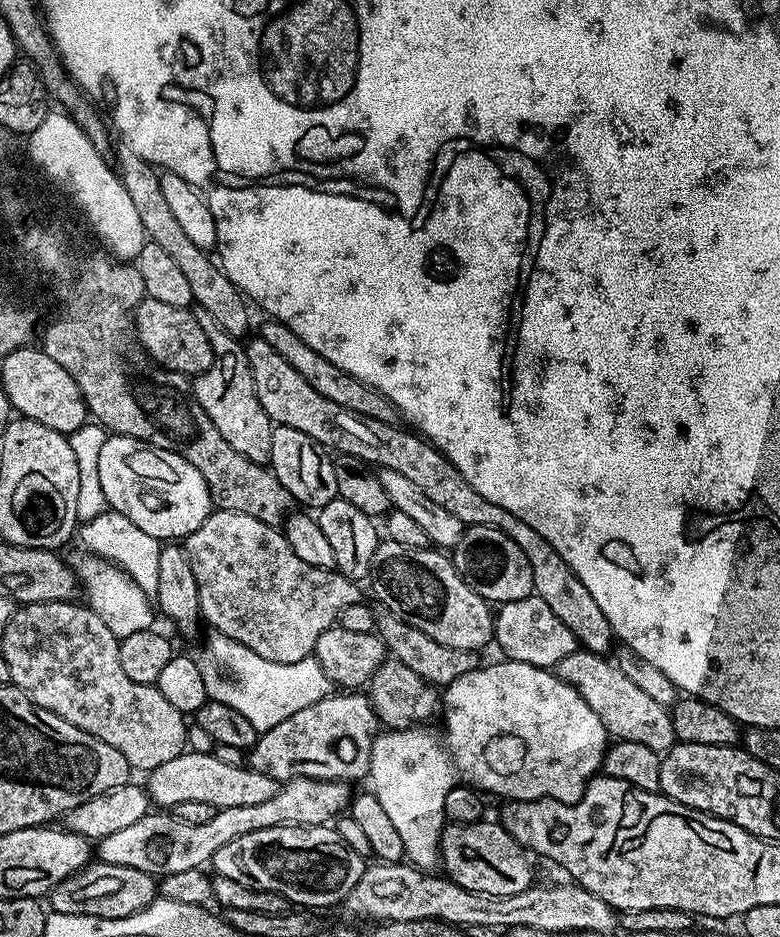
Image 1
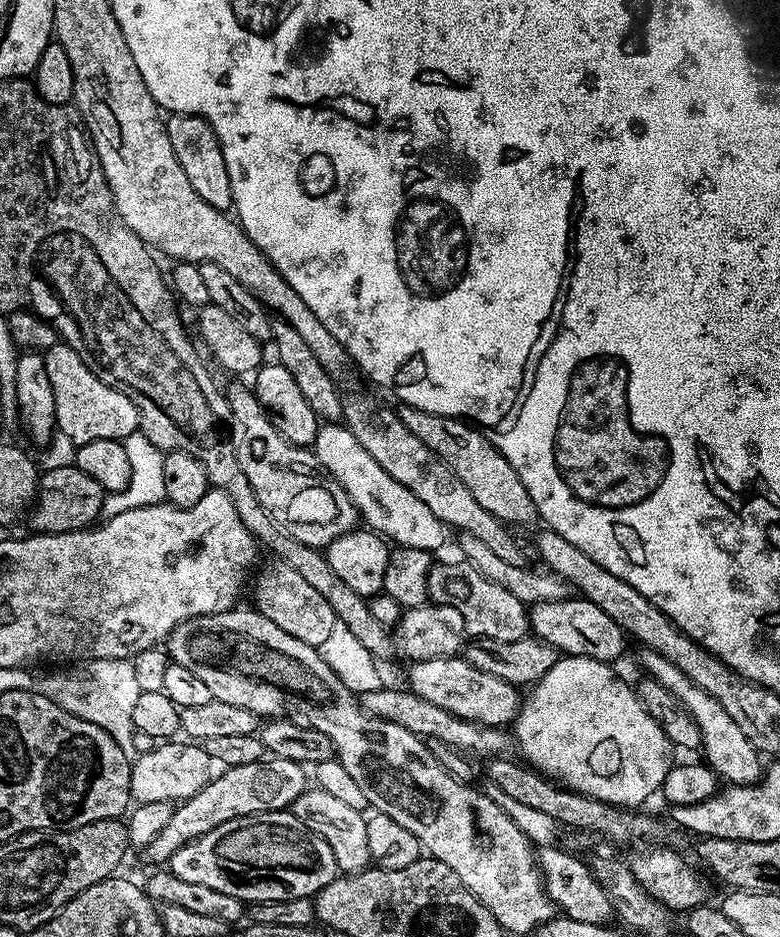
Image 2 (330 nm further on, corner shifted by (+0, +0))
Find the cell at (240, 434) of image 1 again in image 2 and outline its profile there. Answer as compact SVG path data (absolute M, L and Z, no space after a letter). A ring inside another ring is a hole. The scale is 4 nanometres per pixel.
M236 382L232 389L227 389L226 395L235 425L232 433L236 439L238 466L250 486L254 486L258 502L262 502L280 527L298 538L298 542L321 550L353 531L358 524L356 507L340 483L324 471L316 453L282 438L249 385L247 388L244 382Z

